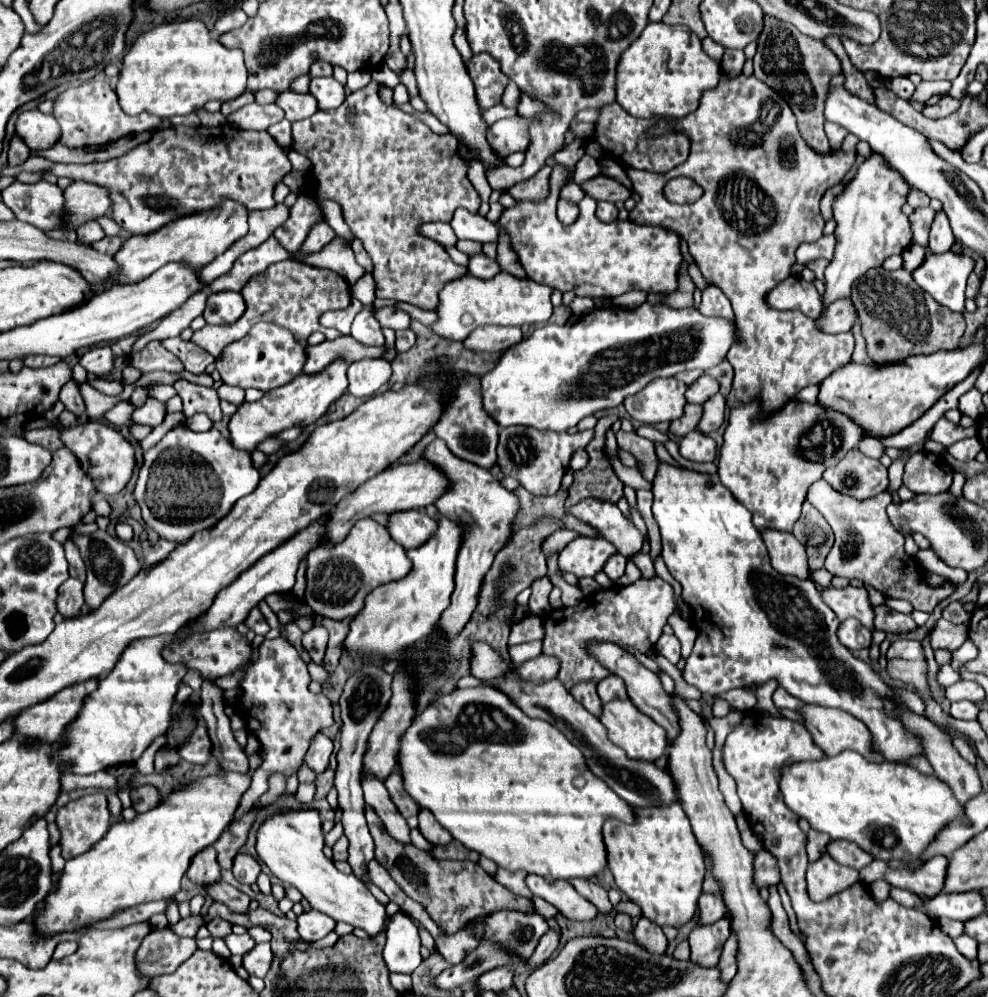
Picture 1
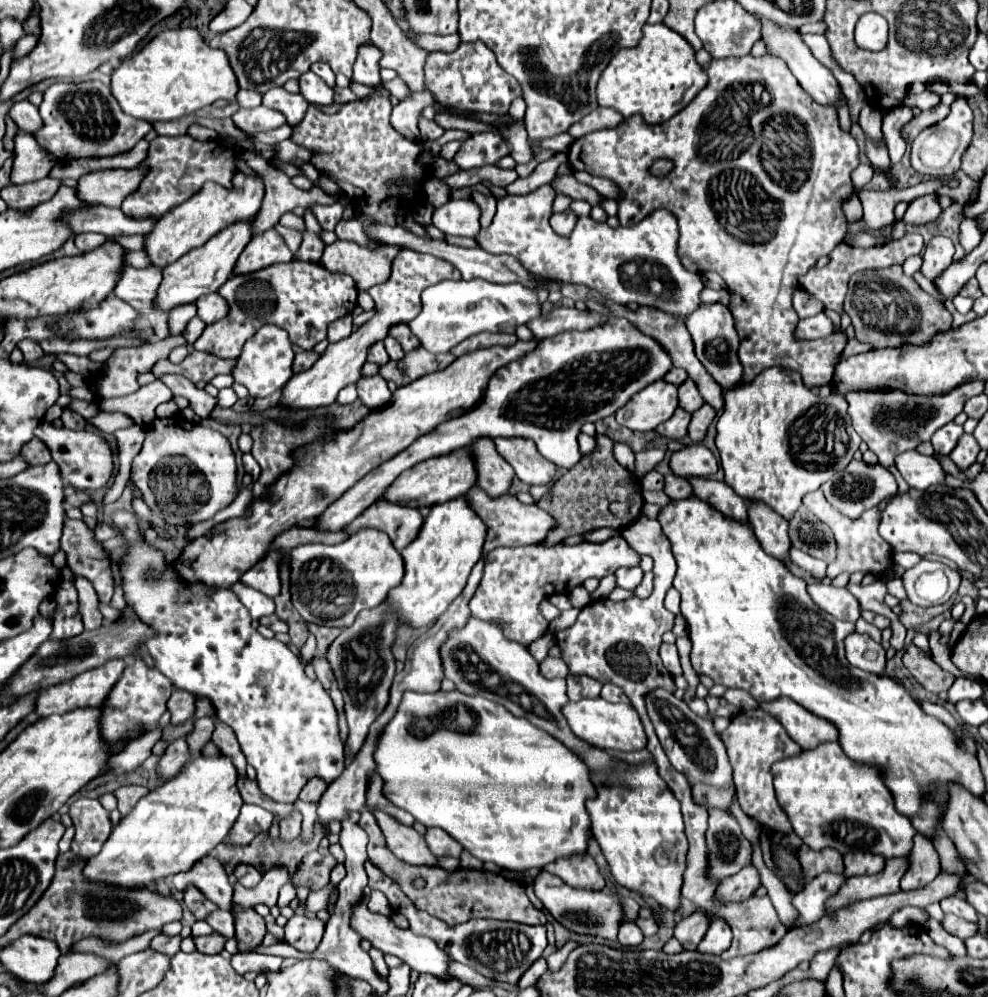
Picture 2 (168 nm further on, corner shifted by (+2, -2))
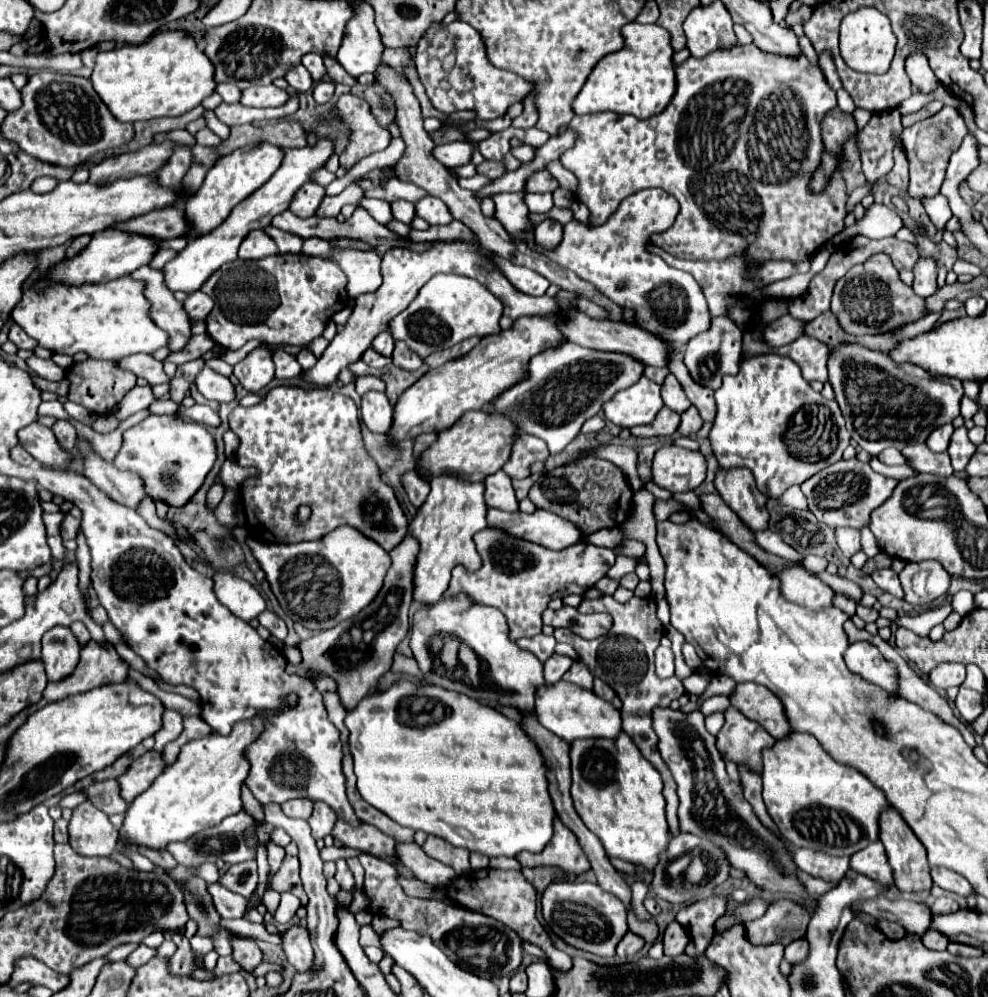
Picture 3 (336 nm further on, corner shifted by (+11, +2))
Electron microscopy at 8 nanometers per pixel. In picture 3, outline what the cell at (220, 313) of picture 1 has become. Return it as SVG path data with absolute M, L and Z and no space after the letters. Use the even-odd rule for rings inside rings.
M197 290L187 296L183 306L185 306L185 312L191 316L191 320L205 320L213 308L213 300L201 290Z

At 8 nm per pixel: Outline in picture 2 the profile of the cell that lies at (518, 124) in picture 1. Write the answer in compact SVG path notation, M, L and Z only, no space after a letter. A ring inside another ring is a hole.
M474 134L464 140L460 150L454 156L454 162L460 170L470 170L476 166L494 164L502 156L508 156L510 148L496 134Z

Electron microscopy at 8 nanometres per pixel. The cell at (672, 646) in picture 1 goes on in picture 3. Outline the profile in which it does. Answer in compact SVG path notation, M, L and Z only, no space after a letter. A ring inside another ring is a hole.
M659 646L655 650L655 666L657 666L657 676L659 678L673 676L673 652L671 652L671 648Z

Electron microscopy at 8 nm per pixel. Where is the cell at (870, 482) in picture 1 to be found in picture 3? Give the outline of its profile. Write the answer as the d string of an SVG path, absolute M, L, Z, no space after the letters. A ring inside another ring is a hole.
M853 458L853 460L841 460L837 464L823 468L813 478L803 482L801 490L807 496L809 510L827 526L863 528L865 524L869 524L869 514L891 496L895 486L897 486L897 480L881 476L871 466L861 464L857 458Z

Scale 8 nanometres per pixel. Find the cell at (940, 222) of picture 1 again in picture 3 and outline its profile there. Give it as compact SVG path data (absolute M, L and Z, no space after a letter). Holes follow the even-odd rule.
M921 256L913 266L913 290L915 294L927 298L937 292L937 260L933 256Z

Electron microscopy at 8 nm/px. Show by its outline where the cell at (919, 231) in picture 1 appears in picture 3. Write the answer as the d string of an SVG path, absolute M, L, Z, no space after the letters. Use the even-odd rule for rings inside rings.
M943 106L935 116L915 122L913 126L903 130L901 144L903 144L905 156L909 160L911 184L909 184L907 192L911 198L923 200L923 198L933 198L939 194L949 156L961 146L965 136L967 136L967 126L963 122L963 116L953 106Z

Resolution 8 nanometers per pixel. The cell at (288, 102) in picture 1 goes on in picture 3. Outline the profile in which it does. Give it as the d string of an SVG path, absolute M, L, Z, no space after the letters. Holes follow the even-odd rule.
M273 84L269 86L251 86L249 90L243 90L241 96L241 104L245 106L257 106L257 108L265 108L265 106L283 106L289 100L289 94Z

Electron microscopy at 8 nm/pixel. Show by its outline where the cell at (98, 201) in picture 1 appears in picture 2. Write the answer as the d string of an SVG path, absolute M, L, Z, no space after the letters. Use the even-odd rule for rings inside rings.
M142 164L130 170L110 168L84 174L78 180L78 198L82 198L84 202L98 202L104 206L120 208L122 200L140 186L146 170L148 166Z

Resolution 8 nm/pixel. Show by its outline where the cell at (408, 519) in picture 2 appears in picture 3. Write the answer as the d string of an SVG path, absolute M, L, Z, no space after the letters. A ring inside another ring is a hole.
M281 386L269 390L267 396L251 408L237 406L229 416L229 426L241 440L235 460L241 466L255 466L261 470L257 478L247 478L239 490L245 524L253 538L279 544L319 540L343 524L357 528L387 552L405 538L409 526L407 518L395 498L395 492L381 480L375 460L365 452L359 430L359 410L349 396L327 388L301 390ZM301 504L311 508L311 516L305 522L299 522L297 518L297 508Z

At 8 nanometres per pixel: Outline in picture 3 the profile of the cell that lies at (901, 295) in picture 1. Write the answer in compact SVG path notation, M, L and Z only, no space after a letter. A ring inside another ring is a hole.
M875 254L863 264L853 266L835 286L831 312L837 316L841 328L853 336L887 334L899 326L907 326L927 316L925 298L917 296L911 286L903 284L887 254Z

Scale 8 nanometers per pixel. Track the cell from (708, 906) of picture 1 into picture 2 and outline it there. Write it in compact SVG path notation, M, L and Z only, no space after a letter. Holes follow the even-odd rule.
M696 912L696 914L682 918L676 924L674 938L678 938L678 942L682 942L684 950L696 950L696 946L704 938L706 930L708 930L708 918L702 912Z

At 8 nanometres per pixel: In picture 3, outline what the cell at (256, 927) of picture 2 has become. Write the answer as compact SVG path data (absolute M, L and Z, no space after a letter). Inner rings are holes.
M249 936L233 938L231 946L233 946L233 958L243 966L245 972L251 972L263 958L257 942L253 938L249 938Z

